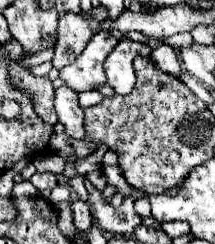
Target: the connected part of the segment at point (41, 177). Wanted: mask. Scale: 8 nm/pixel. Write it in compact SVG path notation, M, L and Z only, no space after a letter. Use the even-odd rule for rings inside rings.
M36 172L32 178L30 178L30 182L36 186L36 190L38 192L42 192L42 190L52 190L56 184L58 184L58 180L56 180L56 176L52 174L52 172Z

